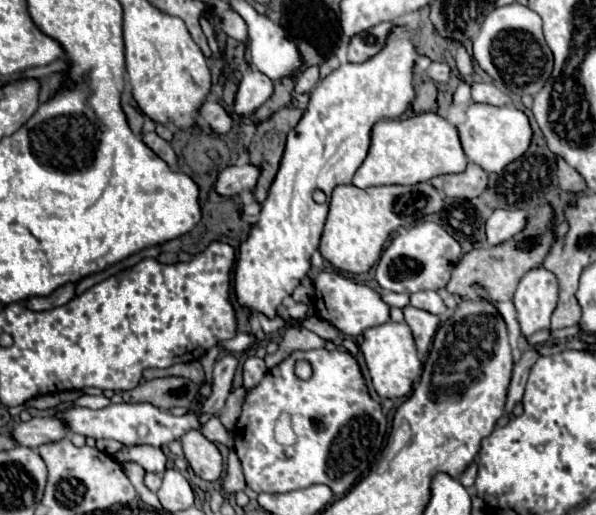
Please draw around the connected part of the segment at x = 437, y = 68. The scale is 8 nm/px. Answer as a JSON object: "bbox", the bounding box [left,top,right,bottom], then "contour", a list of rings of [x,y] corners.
{"bbox":[428,63,450,83],"contour":[[[432,63],[428,67],[428,75],[436,83],[448,83],[448,79],[450,79],[450,67],[446,63]]]}

